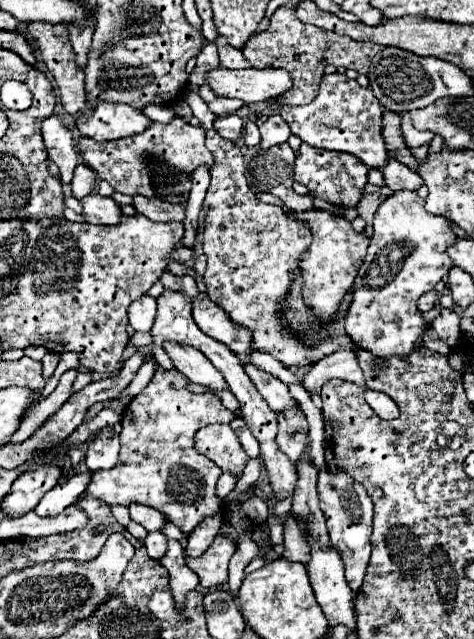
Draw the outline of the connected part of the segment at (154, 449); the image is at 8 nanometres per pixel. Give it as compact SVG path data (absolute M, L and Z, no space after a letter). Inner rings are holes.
M163 367L155 369L155 375L151 383L139 393L125 409L123 413L123 431L119 435L121 439L121 455L115 467L107 471L95 471L91 475L91 483L83 495L93 495L99 497L101 501L109 505L131 505L131 503L141 503L149 505L157 511L161 511L171 523L175 523L185 535L189 535L203 519L213 517L213 515L225 515L225 503L223 499L217 497L215 485L221 475L221 469L201 455L195 449L195 433L209 425L209 423L231 423L235 415L223 407L217 395L213 393L191 393L187 389L187 379L183 373L177 369L165 371Z

